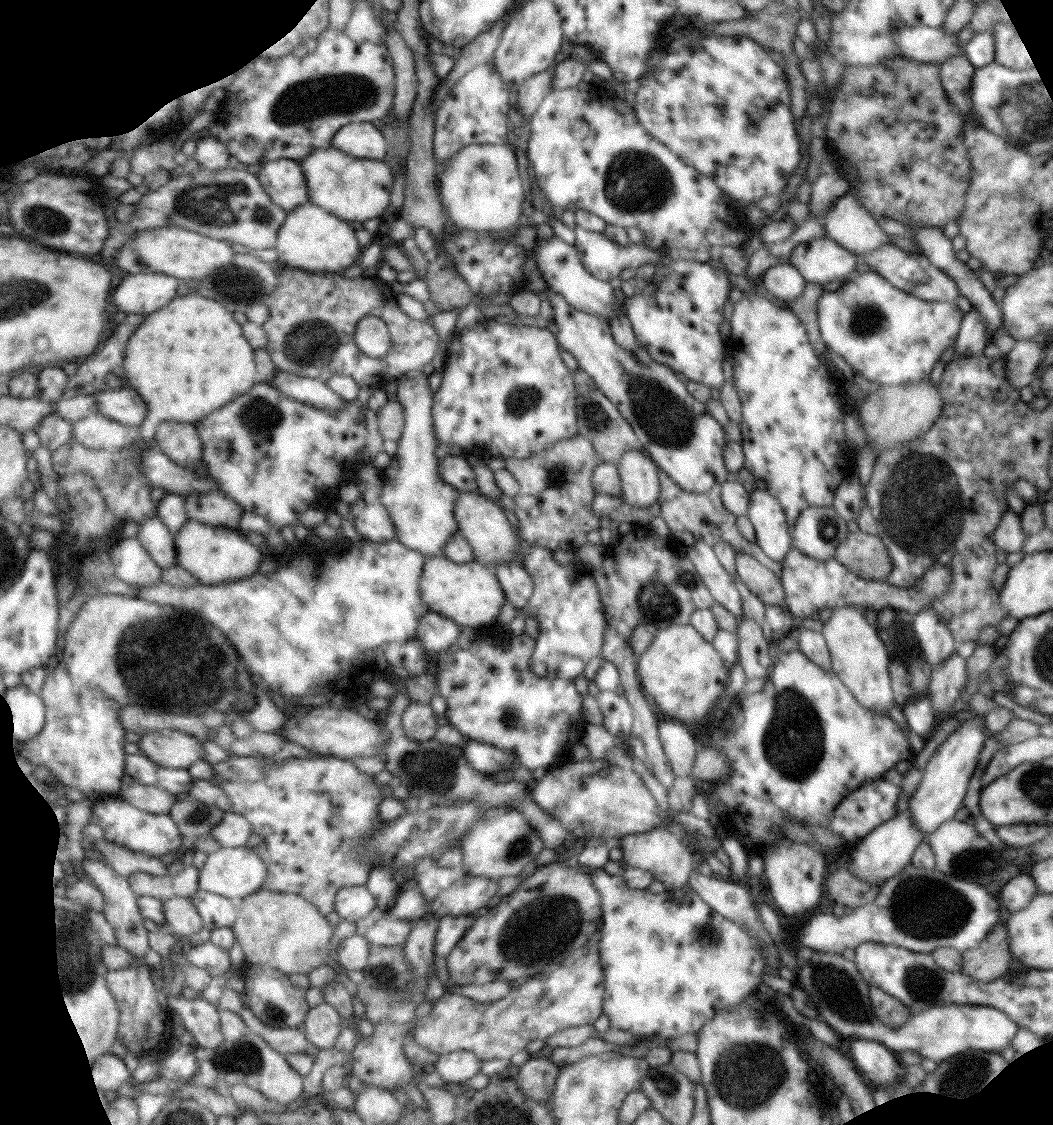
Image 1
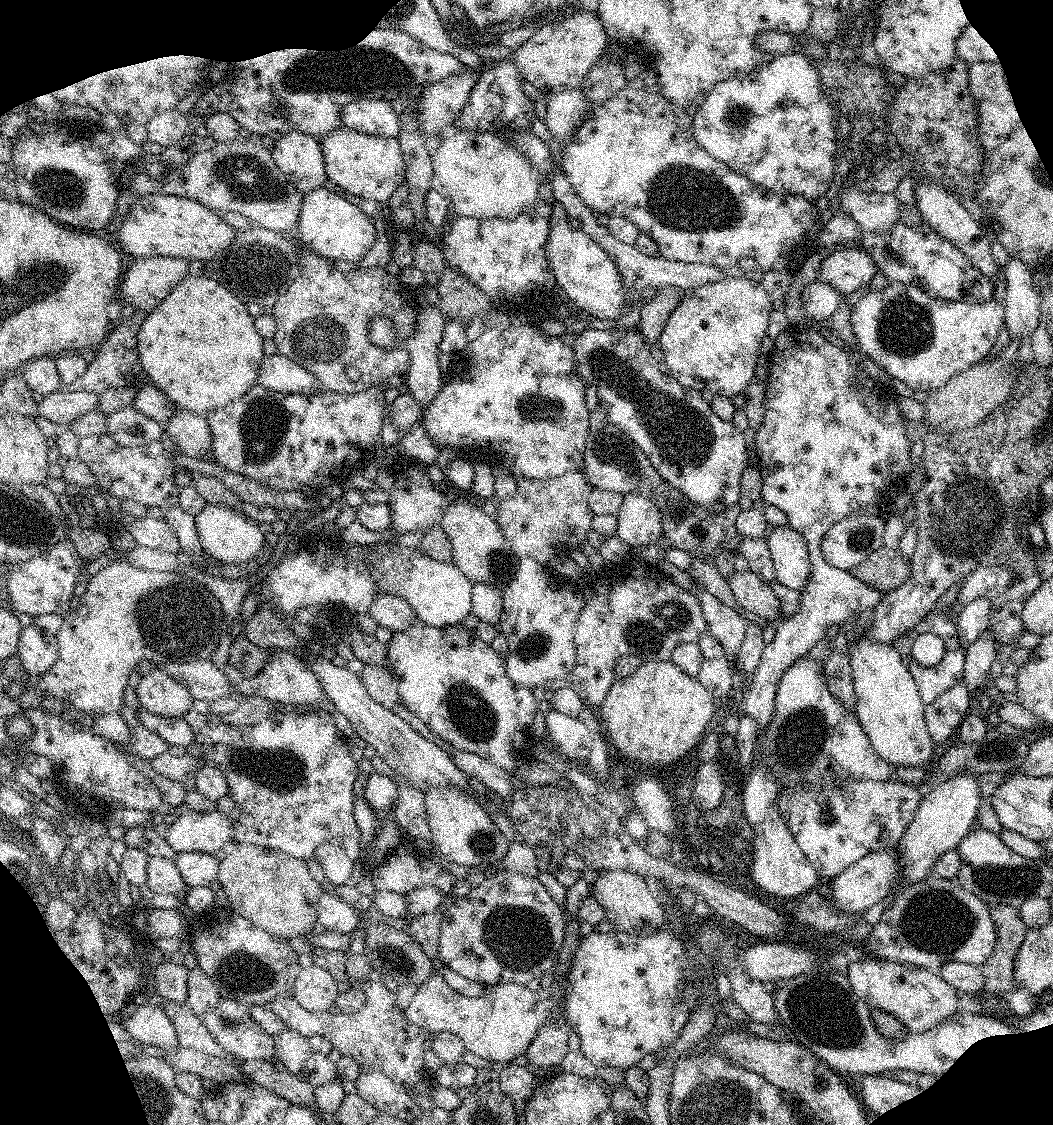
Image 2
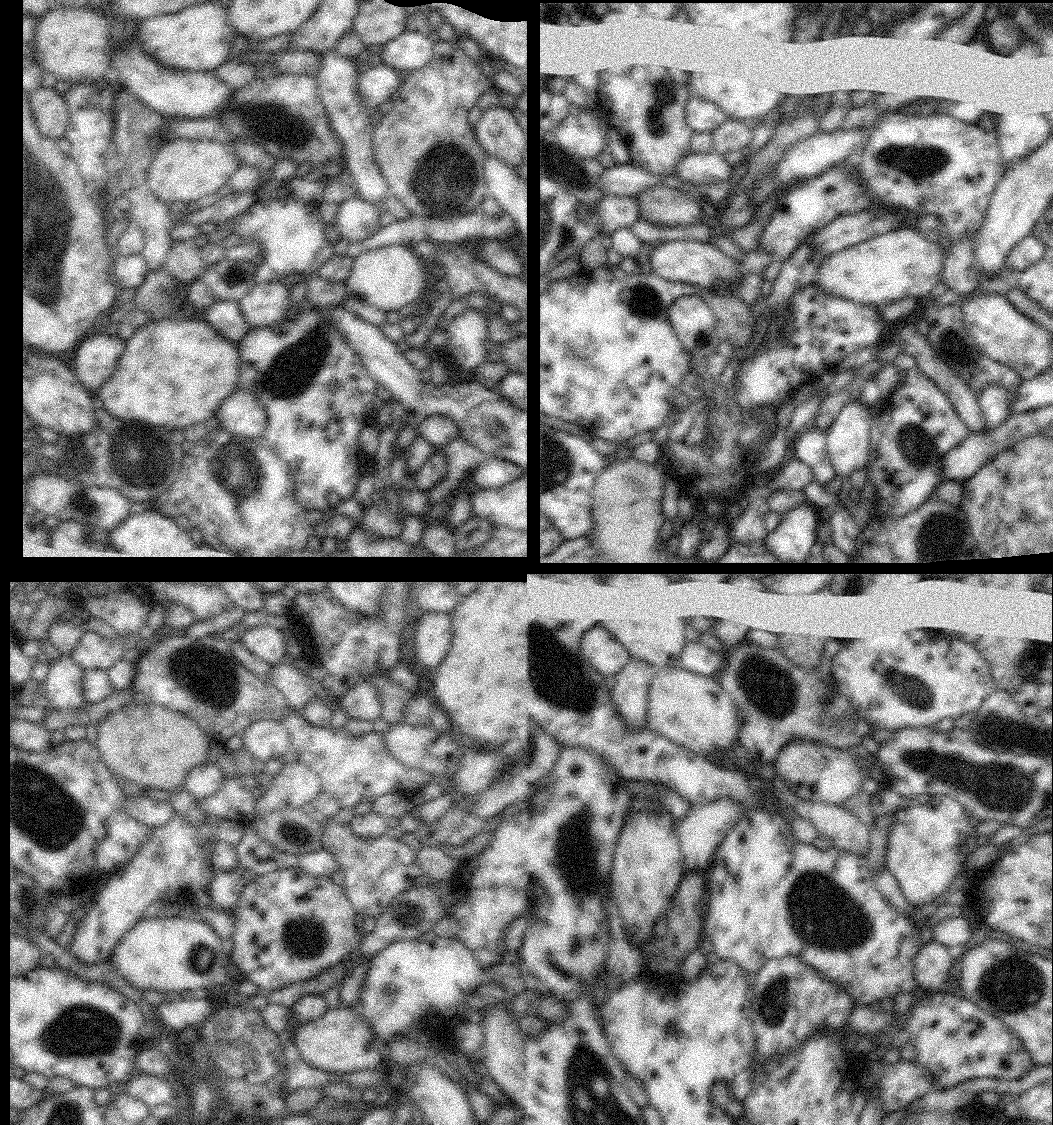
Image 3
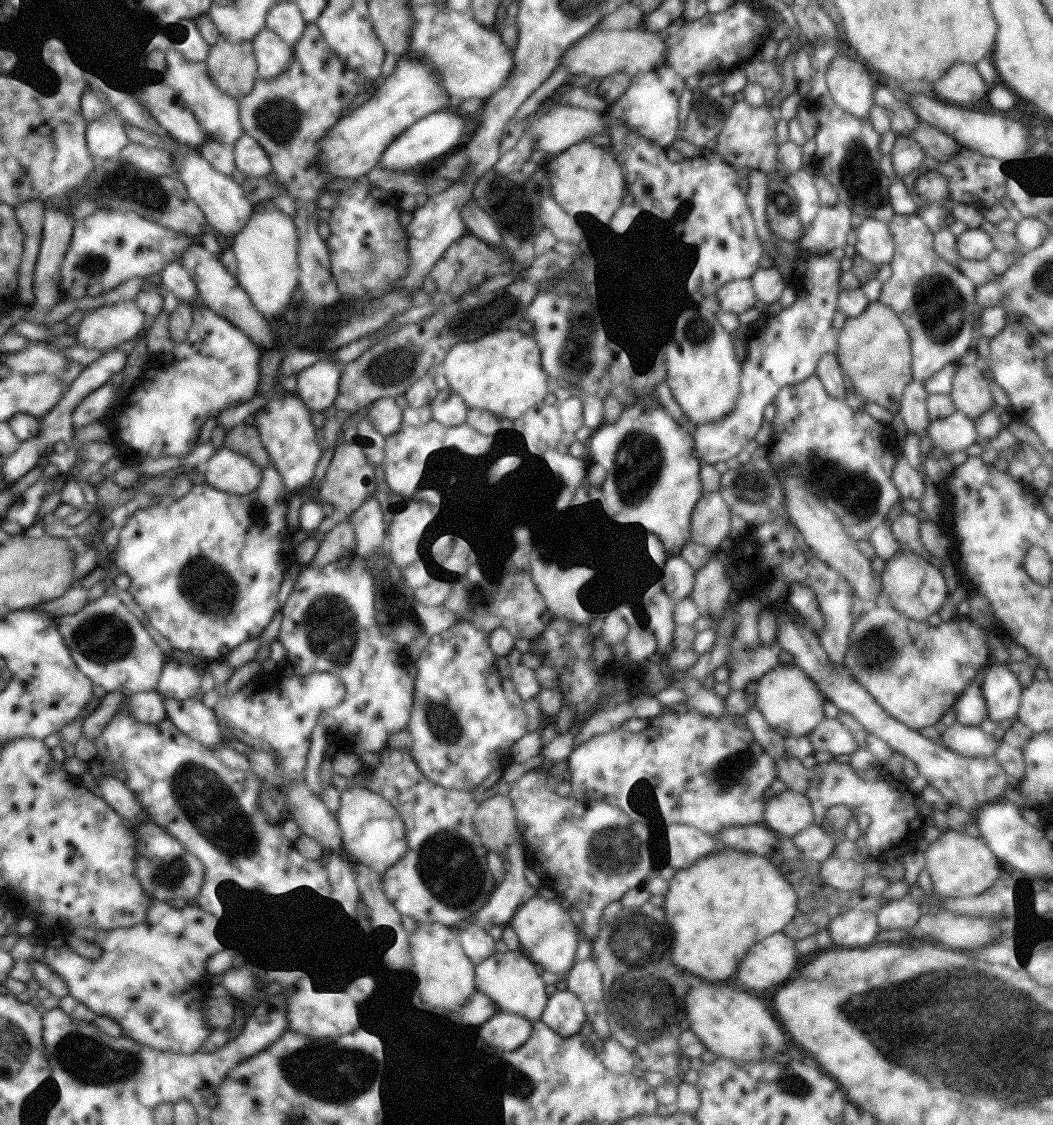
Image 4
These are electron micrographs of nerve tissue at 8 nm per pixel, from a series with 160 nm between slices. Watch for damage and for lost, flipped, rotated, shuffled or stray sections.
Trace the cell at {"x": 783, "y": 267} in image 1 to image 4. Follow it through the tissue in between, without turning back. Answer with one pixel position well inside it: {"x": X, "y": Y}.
{"x": 180, "y": 682}

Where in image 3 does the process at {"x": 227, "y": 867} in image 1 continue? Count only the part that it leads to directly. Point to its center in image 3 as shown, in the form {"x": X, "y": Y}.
{"x": 62, "y": 689}

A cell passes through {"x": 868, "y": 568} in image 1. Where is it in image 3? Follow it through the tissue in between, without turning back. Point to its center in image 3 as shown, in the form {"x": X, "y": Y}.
{"x": 734, "y": 323}

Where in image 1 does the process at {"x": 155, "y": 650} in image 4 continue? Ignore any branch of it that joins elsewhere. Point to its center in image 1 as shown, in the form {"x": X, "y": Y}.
{"x": 884, "y": 335}

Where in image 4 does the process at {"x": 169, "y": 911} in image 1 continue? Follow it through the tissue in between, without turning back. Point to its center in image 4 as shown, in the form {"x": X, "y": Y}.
{"x": 972, "y": 394}

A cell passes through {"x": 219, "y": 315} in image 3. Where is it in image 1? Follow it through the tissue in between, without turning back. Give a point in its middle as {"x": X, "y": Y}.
{"x": 124, "y": 406}

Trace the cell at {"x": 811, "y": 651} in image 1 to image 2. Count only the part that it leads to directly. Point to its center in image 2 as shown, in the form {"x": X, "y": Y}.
{"x": 836, "y": 669}

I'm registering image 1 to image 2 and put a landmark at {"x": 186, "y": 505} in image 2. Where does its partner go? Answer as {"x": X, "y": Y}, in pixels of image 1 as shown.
{"x": 172, "y": 519}

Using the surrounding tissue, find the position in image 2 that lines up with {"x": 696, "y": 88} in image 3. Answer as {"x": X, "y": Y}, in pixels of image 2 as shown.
{"x": 659, "y": 670}

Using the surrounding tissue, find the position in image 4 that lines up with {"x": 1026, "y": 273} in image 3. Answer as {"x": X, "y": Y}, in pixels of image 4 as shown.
{"x": 242, "y": 147}

